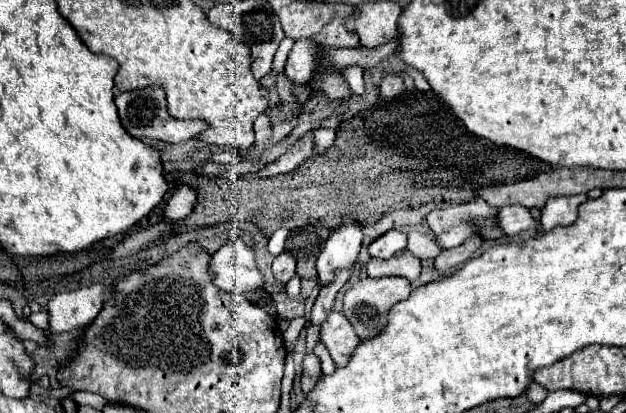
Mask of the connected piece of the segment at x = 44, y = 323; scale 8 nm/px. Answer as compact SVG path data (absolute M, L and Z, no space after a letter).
M40 311L36 313L31 313L28 317L28 320L31 321L36 327L41 328L45 334L50 337L51 333L48 326L48 314L45 311Z

